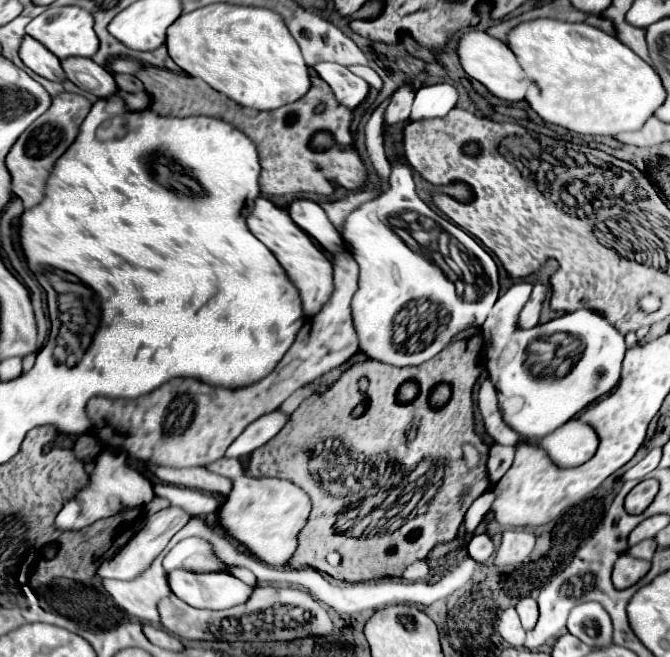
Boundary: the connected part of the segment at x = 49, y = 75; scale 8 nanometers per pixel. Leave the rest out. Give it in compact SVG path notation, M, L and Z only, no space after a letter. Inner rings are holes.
M25 35L21 41L19 57L31 71L35 71L37 75L41 75L45 79L51 79L51 81L65 79L65 73L61 69L59 59L53 53L49 53L49 49L43 47L37 39L33 39L29 35Z

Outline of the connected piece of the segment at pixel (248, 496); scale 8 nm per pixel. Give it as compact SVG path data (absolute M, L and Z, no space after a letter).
M219 459L207 469L229 477L233 481L233 491L227 495L227 501L219 509L221 525L227 533L245 547L253 547L253 555L271 567L285 567L293 553L299 547L297 535L305 527L311 501L303 489L283 479L253 479L243 475L239 461Z

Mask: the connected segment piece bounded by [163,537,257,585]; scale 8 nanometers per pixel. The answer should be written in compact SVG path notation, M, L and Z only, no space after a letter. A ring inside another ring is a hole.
M189 537L183 539L175 545L175 549L171 549L165 559L163 559L163 567L169 571L173 569L185 569L185 571L197 571L197 573L211 573L211 571L229 571L235 577L239 577L241 581L245 581L247 585L255 585L257 579L255 575L245 569L245 567L233 567L223 563L215 551L213 545L201 537Z

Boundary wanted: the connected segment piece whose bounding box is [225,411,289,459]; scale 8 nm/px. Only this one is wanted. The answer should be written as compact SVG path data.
M271 411L269 415L263 415L261 419L253 421L227 449L225 457L245 457L251 455L255 449L263 447L265 443L273 439L287 423L289 415L285 415L285 411Z

